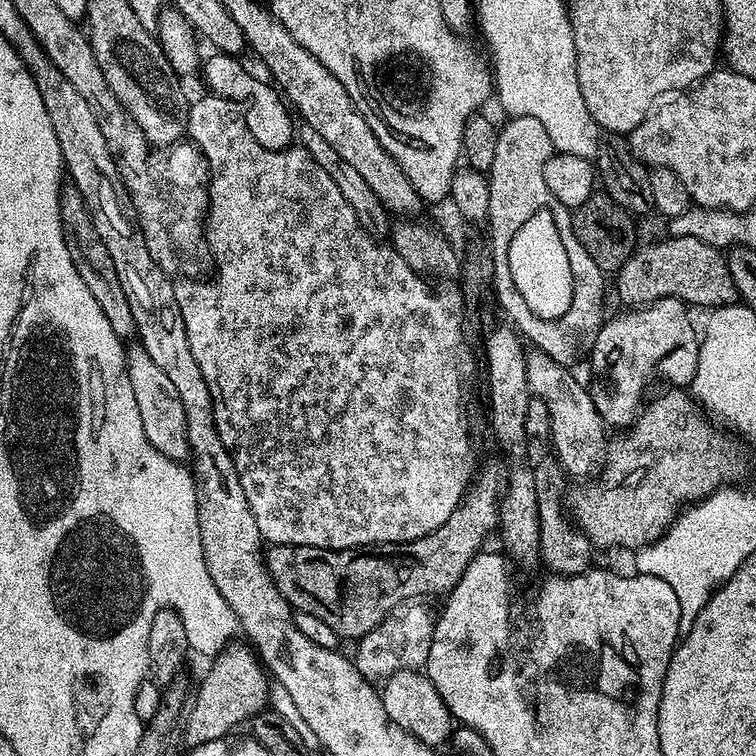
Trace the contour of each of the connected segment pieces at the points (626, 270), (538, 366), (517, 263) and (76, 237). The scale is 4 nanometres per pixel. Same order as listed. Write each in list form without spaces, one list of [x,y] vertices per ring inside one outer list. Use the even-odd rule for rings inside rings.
[[[668,236],[657,244],[648,244],[637,247],[632,257],[615,273],[616,296],[624,306],[643,306],[652,304],[662,298],[683,300],[689,306],[697,304],[705,310],[713,310],[737,303],[736,287],[730,278],[730,270],[725,253],[719,248],[710,246],[693,236]]]
[[[537,351],[528,356],[528,384],[535,399],[544,400],[550,406],[554,455],[563,466],[565,473],[572,476],[592,478],[601,471],[606,459],[606,425],[592,401],[592,393],[571,376],[565,365],[554,362],[545,352]]]
[[[535,218],[527,221],[508,243],[508,263],[513,281],[532,313],[544,320],[552,320],[558,312],[568,308],[570,287],[576,286],[576,279],[568,270],[566,250],[558,243],[553,228],[554,222],[549,218]]]
[[[68,186],[60,194],[60,221],[66,238],[66,246],[70,250],[70,258],[74,258],[74,270],[86,282],[90,294],[94,294],[98,306],[102,306],[102,314],[106,314],[114,334],[128,342],[136,336],[134,313],[130,311],[130,298],[126,298],[126,290],[122,290],[122,282],[118,282],[118,270],[114,270],[114,258],[106,251],[102,242],[102,234],[98,234],[98,226],[94,226],[94,218],[86,206],[83,194],[74,186]]]

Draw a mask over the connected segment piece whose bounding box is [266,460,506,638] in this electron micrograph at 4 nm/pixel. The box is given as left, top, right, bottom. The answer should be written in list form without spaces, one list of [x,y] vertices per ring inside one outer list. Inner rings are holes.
[[[492,460],[468,485],[460,505],[430,534],[405,544],[368,544],[364,548],[343,548],[335,552],[329,548],[314,546],[294,546],[293,544],[274,544],[267,549],[266,563],[276,589],[286,598],[296,612],[309,612],[314,618],[322,618],[330,630],[342,638],[359,638],[374,630],[394,610],[394,606],[406,600],[428,598],[424,596],[447,597],[453,586],[462,578],[466,566],[485,547],[484,539],[497,531],[500,523],[500,502],[506,487],[506,468]]]

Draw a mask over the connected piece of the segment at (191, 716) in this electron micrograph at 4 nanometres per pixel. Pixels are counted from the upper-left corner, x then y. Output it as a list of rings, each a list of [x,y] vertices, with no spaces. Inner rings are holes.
[[[229,643],[211,661],[212,669],[209,670],[208,677],[201,682],[197,692],[195,689],[193,710],[186,716],[188,726],[184,730],[185,749],[225,739],[231,733],[228,732],[231,728],[236,728],[239,724],[247,725],[252,717],[269,707],[270,676],[261,657],[247,643],[236,643]]]

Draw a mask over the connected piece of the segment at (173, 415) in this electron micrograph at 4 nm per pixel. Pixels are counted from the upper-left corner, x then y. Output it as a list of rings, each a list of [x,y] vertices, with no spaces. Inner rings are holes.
[[[133,343],[126,352],[128,377],[134,390],[134,398],[138,402],[138,414],[142,414],[142,428],[150,438],[150,444],[156,450],[162,450],[171,460],[187,461],[190,456],[188,446],[188,427],[186,427],[186,409],[182,406],[182,398],[178,398],[178,390],[170,382],[170,378],[154,363],[154,358],[146,354],[139,344]]]

